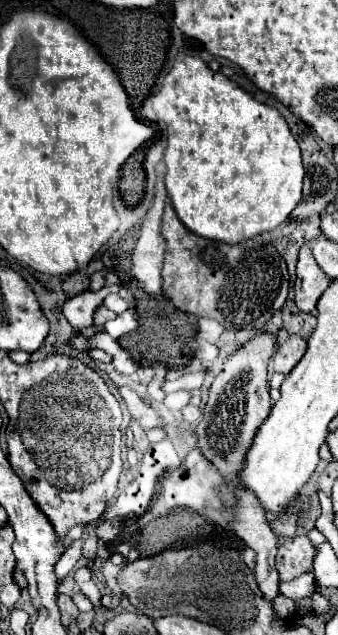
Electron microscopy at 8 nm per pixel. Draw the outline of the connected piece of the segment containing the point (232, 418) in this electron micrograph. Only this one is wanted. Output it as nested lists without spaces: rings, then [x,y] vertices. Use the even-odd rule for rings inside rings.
[[[259,332],[247,344],[239,346],[225,362],[221,374],[209,388],[209,400],[205,406],[205,416],[197,426],[197,444],[203,454],[217,466],[223,478],[231,478],[231,472],[239,470],[247,446],[251,446],[251,436],[261,426],[263,418],[271,412],[269,388],[267,388],[267,364],[279,346],[279,332]]]

